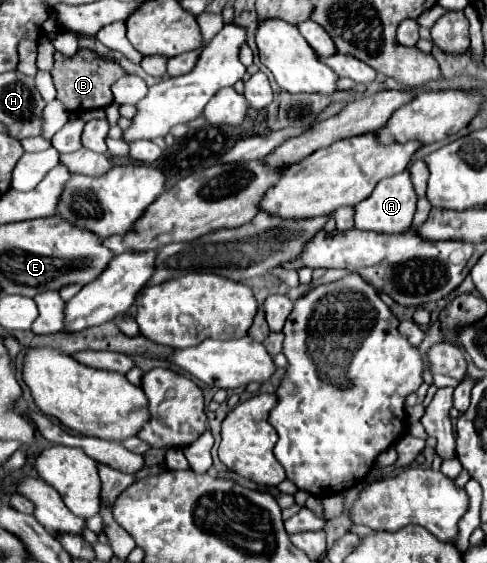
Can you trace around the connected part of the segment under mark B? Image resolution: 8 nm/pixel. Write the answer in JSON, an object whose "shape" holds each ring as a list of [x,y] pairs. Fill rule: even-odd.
{"shape":[[[78,50],[76,56],[72,56],[72,58],[64,58],[62,54],[56,52],[54,58],[56,58],[56,68],[52,70],[52,78],[54,78],[56,92],[58,92],[56,98],[64,104],[64,108],[68,112],[84,112],[84,110],[92,110],[92,108],[106,108],[108,104],[114,102],[110,86],[120,76],[126,74],[118,64],[104,60],[104,58],[98,58],[90,50]]]}

